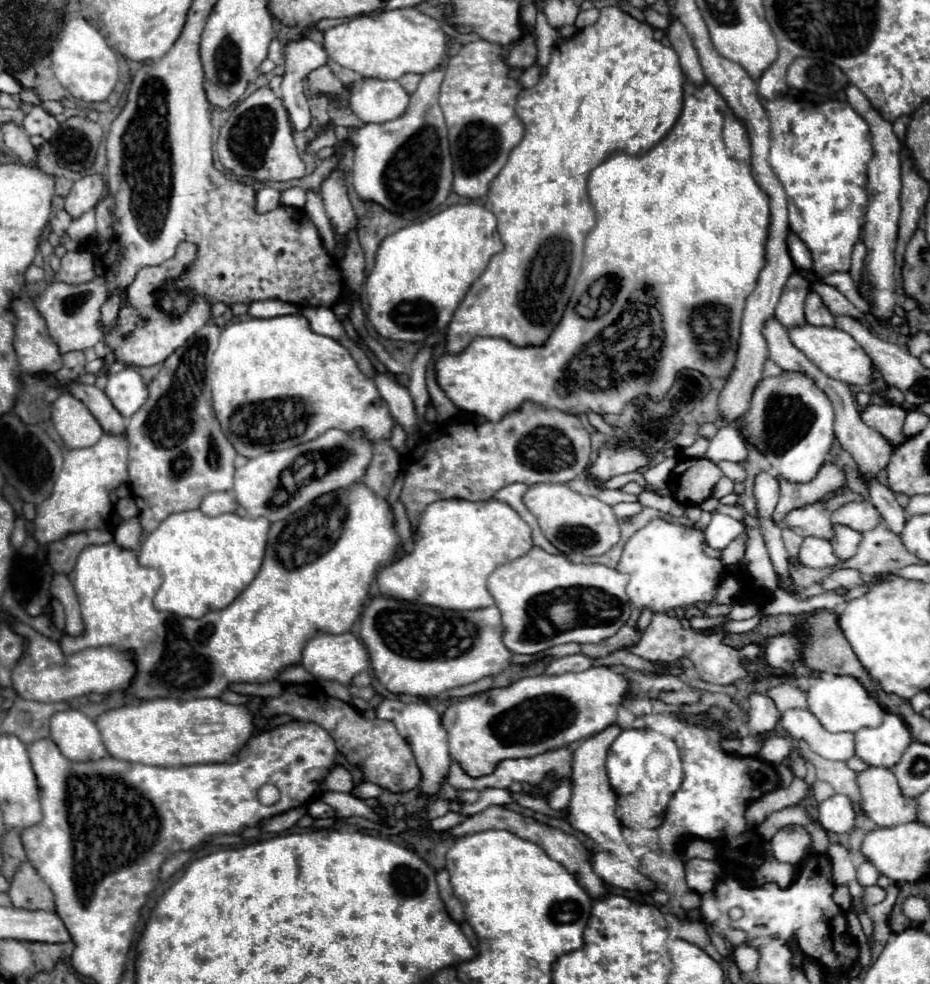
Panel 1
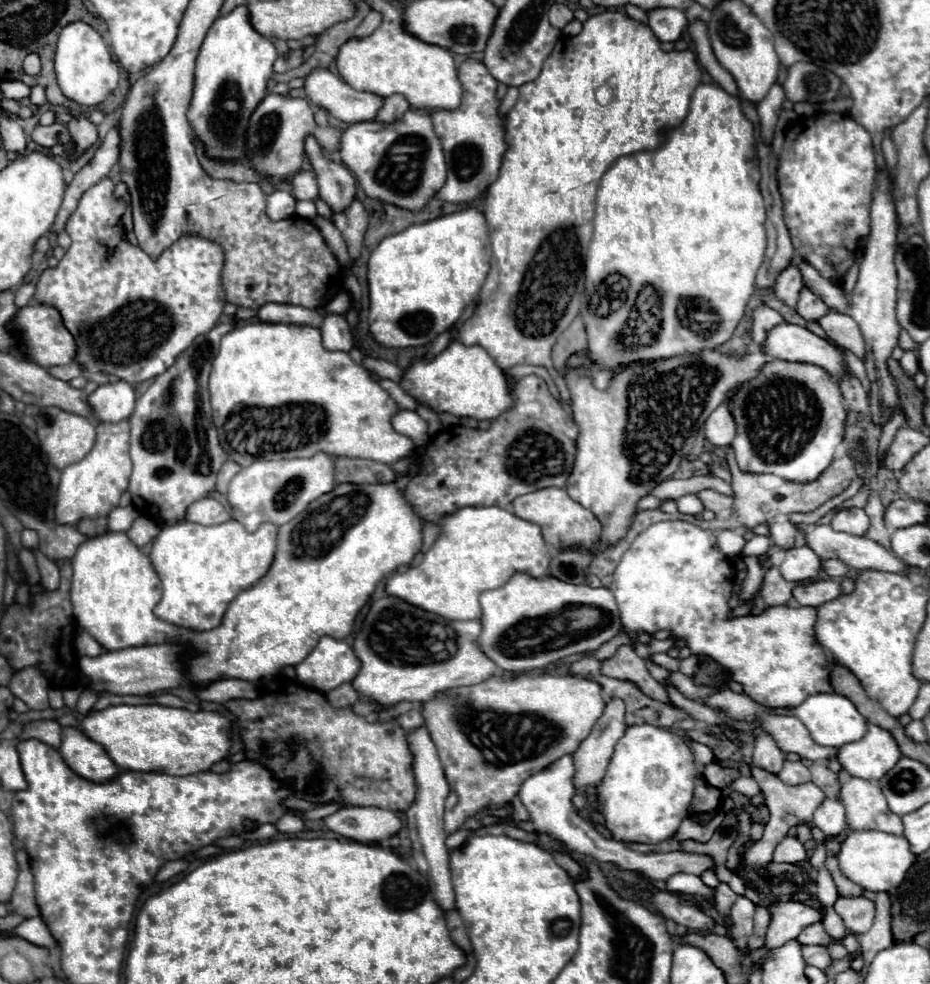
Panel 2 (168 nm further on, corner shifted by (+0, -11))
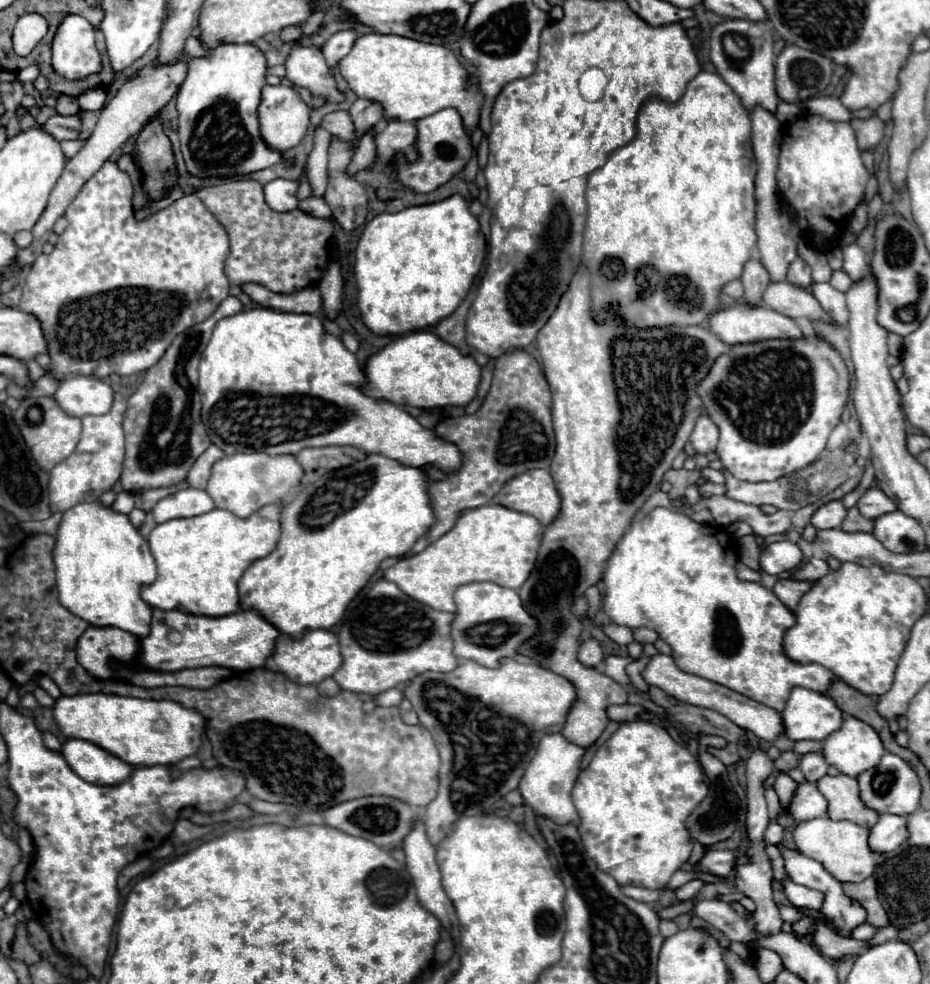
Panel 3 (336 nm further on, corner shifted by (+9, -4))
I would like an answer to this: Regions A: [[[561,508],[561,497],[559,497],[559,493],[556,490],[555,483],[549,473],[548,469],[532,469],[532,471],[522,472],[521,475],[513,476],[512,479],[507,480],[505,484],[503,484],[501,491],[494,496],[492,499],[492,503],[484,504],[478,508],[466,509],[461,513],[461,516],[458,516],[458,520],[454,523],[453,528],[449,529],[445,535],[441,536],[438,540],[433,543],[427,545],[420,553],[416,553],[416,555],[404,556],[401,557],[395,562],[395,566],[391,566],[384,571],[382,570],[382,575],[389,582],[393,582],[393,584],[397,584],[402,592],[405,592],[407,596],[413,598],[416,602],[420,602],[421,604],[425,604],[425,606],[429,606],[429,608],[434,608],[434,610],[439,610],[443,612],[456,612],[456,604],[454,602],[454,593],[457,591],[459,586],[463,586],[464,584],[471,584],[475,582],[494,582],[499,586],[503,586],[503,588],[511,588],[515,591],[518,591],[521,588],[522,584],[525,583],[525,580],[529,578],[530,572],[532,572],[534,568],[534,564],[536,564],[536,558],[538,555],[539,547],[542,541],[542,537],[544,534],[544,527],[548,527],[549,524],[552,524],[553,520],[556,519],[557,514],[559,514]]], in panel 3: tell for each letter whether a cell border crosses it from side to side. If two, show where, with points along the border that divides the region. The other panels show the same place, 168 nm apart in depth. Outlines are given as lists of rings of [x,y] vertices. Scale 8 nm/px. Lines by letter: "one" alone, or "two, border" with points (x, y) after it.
A: two, border (491, 503), (498, 503), (516, 511), (529, 513), (543, 527)

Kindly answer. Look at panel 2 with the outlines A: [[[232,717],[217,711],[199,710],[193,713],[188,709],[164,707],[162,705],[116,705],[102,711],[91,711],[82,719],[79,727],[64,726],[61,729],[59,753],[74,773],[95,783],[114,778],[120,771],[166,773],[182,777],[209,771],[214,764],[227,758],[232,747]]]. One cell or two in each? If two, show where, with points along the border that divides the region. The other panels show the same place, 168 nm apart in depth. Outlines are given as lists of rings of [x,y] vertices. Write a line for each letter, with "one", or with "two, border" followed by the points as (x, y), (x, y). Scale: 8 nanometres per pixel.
A: two, border (80, 726), (88, 736), (104, 749), (119, 771)

